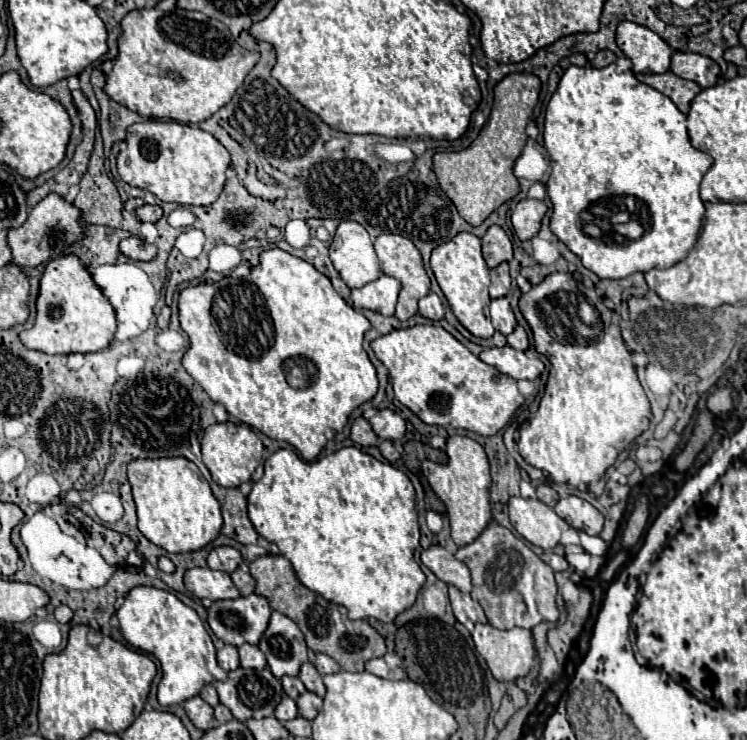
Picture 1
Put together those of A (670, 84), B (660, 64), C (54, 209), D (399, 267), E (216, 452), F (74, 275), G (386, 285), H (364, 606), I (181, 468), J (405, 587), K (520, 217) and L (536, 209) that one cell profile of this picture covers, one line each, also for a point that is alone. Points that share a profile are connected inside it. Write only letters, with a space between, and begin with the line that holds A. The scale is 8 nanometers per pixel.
A
B
C
D
E
F
G
H J
I
K L

